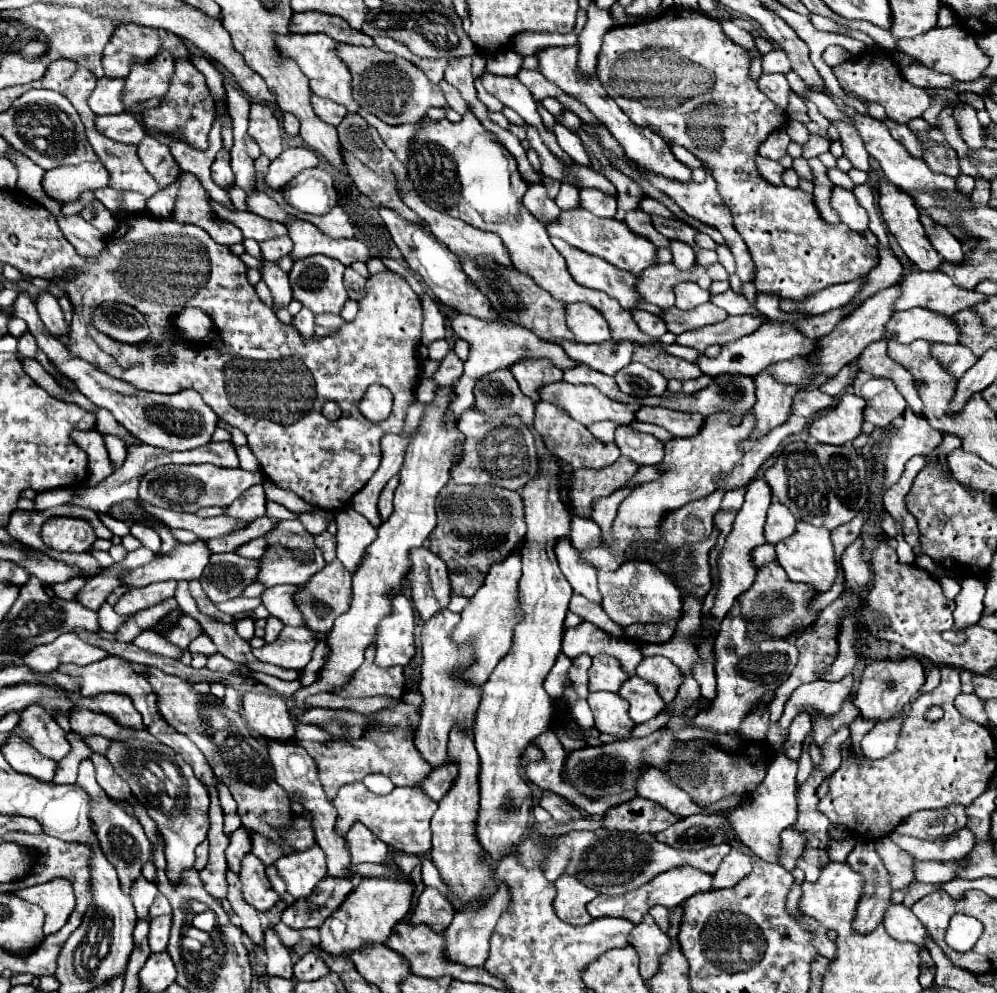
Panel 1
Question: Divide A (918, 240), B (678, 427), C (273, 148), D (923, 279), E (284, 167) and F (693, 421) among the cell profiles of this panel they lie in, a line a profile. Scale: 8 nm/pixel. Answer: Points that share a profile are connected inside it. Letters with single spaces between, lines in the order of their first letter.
A
B F
C
D
E

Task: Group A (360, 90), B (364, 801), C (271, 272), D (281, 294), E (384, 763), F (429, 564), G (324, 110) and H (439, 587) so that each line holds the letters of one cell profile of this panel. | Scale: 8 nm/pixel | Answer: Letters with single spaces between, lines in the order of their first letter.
A
B
C D
E
F H
G

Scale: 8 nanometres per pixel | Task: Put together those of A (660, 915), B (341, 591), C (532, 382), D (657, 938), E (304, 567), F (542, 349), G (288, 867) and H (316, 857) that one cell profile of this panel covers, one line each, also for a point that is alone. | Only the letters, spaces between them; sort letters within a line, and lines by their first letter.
A
B
C
D
E
F
G H

